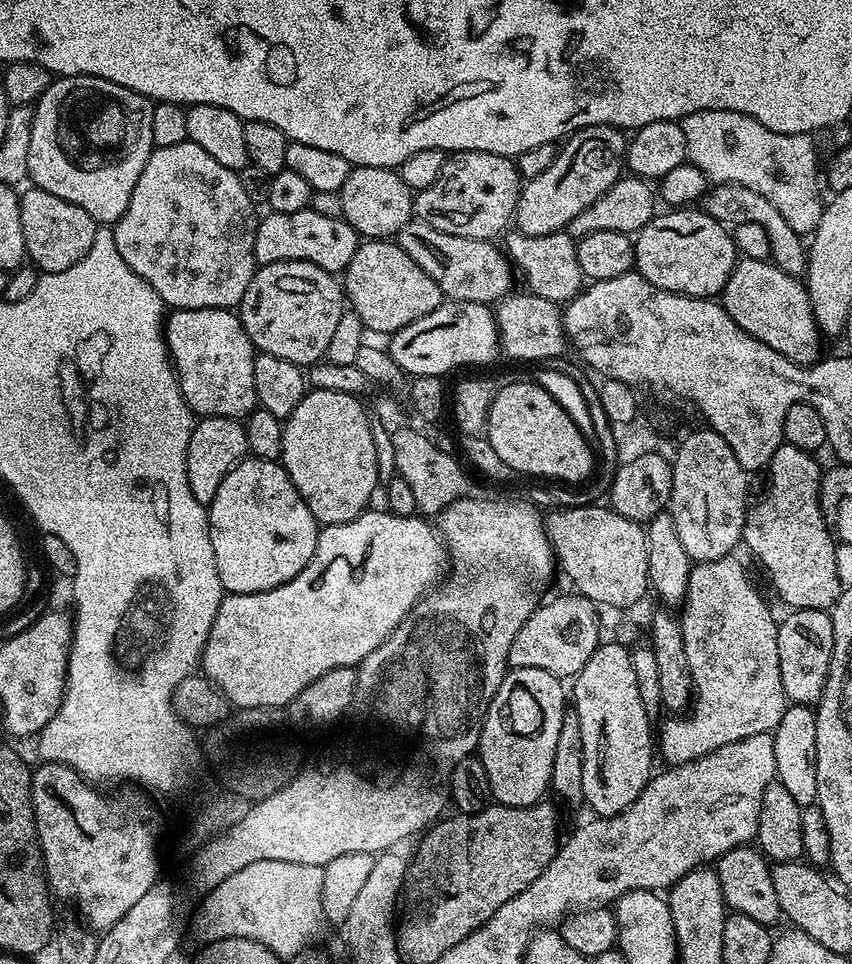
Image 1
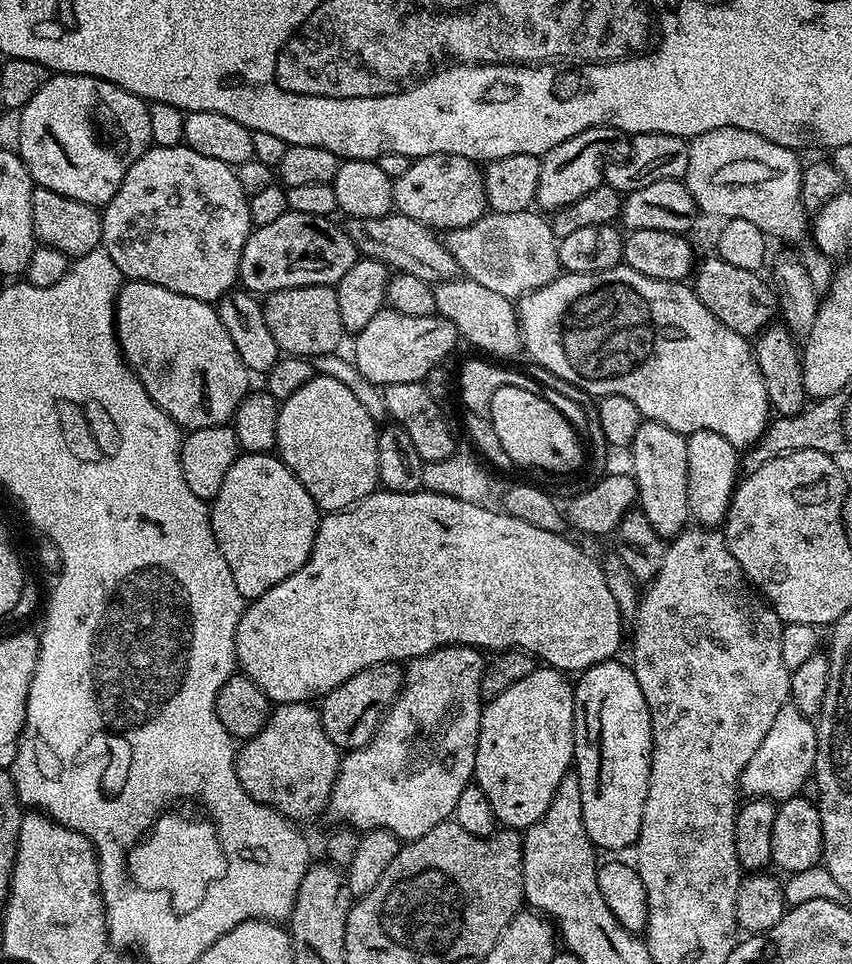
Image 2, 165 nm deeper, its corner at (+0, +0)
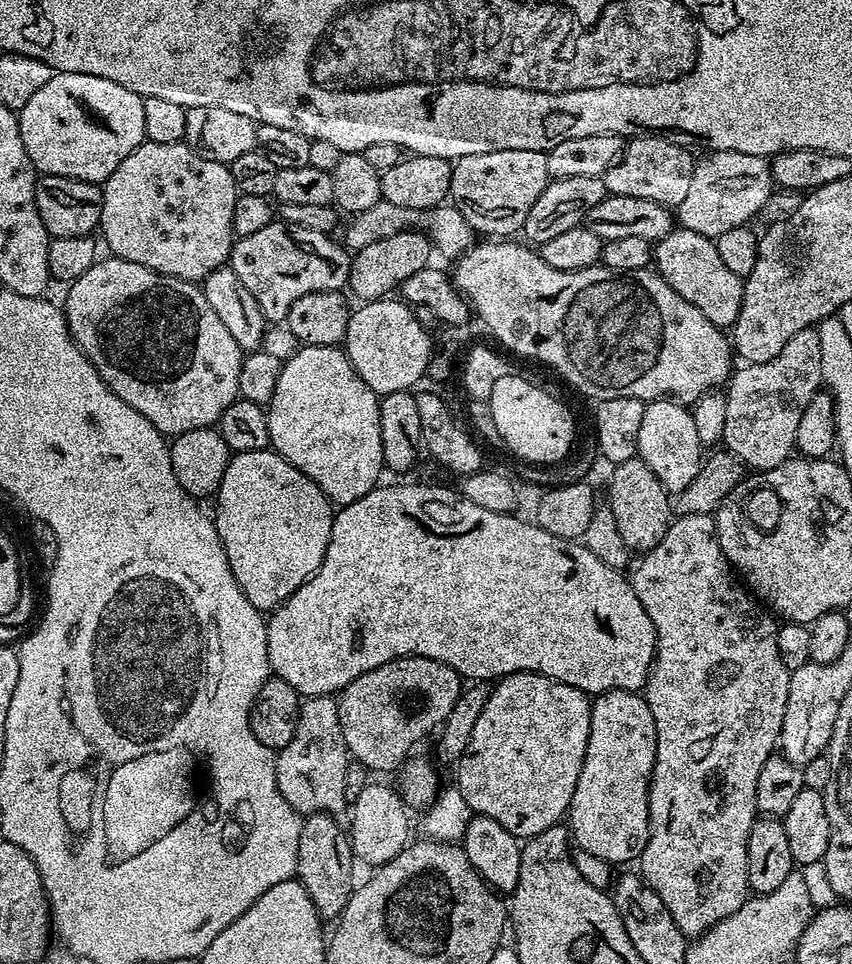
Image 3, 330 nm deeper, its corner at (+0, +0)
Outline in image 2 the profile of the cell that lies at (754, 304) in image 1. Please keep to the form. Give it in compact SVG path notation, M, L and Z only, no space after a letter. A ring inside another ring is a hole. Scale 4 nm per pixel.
M715 254L709 256L709 260L699 261L694 272L694 287L706 310L710 310L718 322L726 322L730 330L743 336L752 338L763 332L778 312L778 297L773 285L769 281L767 284L760 272L741 270Z

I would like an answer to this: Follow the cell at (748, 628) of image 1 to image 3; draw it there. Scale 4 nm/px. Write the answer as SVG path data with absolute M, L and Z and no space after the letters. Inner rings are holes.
M706 513L677 515L669 523L662 542L658 542L658 546L643 553L639 560L640 565L636 569L635 567L631 569L630 579L634 594L638 594L638 602L642 602L646 614L650 614L650 622L654 622L656 635L656 656L648 672L648 681L642 689L644 700L650 706L650 714L654 714L656 753L652 781L648 784L648 841L638 861L638 872L652 887L654 894L662 898L678 930L682 930L684 936L695 938L701 936L703 932L710 931L718 922L722 922L722 918L730 918L730 914L734 914L734 910L741 908L750 898L746 874L746 850L752 824L758 818L756 811L758 773L762 771L762 766L766 766L766 762L777 751L780 743L782 718L786 714L786 698L790 694L790 670L786 662L782 662L782 654L778 654L776 633L778 624L773 613L761 607L745 591L741 581L734 575L734 569L724 557L724 551L716 537L716 521L711 515Z

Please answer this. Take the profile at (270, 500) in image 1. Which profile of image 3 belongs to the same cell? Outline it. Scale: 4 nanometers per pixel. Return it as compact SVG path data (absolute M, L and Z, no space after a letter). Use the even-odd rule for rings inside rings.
M274 450L237 452L229 459L220 487L214 493L216 533L224 547L230 570L246 598L261 610L275 610L320 568L330 542L333 505L302 470L290 466Z

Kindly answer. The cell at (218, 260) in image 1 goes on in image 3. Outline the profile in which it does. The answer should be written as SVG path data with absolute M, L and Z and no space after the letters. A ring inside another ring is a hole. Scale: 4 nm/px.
M145 139L123 162L103 181L102 214L98 225L99 235L104 235L113 257L130 262L138 262L150 270L163 276L173 276L179 280L191 280L202 283L202 291L206 302L210 302L210 310L218 314L222 326L226 326L230 338L238 342L245 352L257 351L263 342L266 321L260 307L254 302L254 296L246 286L242 286L238 274L229 263L232 255L234 237L232 234L232 218L234 202L237 198L236 183L229 165L210 162L189 148L187 144L167 144L166 142L150 142Z

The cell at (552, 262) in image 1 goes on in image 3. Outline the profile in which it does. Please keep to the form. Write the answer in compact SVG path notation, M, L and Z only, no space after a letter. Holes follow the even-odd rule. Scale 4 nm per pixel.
M384 199L374 202L374 206L366 210L355 213L352 220L344 228L344 240L342 244L349 253L361 252L370 242L382 242L382 238L390 238L390 234L399 232L414 232L419 229L432 243L433 249L444 256L459 258L467 248L471 248L474 243L474 233L470 222L462 218L462 214L451 202L440 204L437 208L427 208L419 212L410 210L410 206L394 206L394 202L386 202Z

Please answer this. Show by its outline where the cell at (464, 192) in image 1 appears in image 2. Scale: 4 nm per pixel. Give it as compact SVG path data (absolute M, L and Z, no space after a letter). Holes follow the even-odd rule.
M430 154L413 159L409 169L393 179L392 203L399 215L414 218L414 222L433 230L470 226L489 211L481 165L458 154Z

